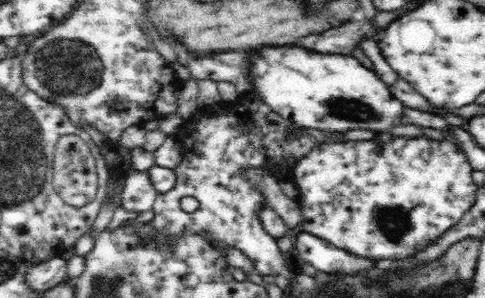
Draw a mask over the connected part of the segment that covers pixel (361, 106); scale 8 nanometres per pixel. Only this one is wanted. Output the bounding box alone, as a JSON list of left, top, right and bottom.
[254,45,406,134]

